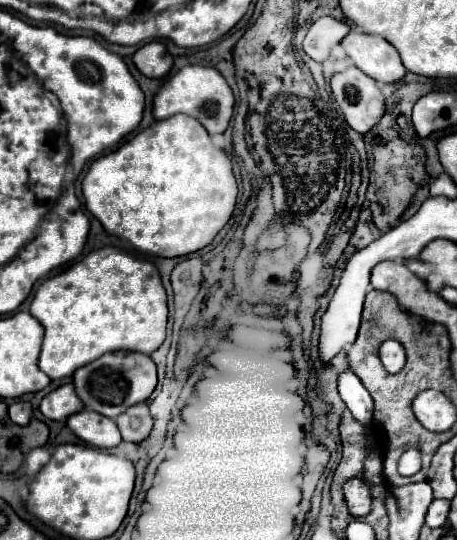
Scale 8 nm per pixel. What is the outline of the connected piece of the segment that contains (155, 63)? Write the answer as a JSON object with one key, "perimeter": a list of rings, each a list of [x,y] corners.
{"perimeter":[[[158,41],[146,43],[132,55],[134,65],[150,79],[162,79],[172,69],[172,57],[168,55],[166,47]]]}

